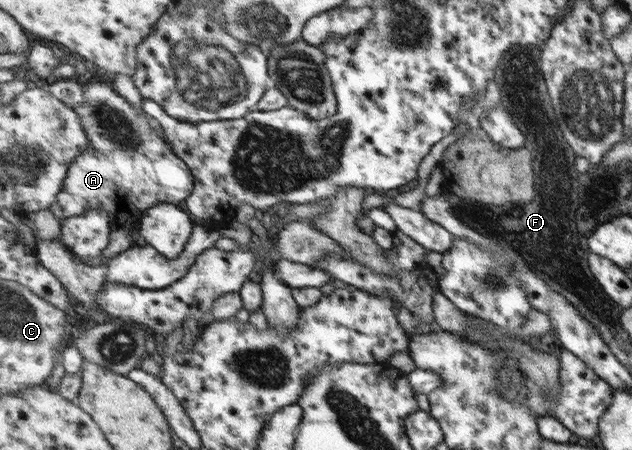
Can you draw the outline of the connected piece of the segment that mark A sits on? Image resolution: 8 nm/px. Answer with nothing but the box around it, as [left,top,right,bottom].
[51,81,195,246]

